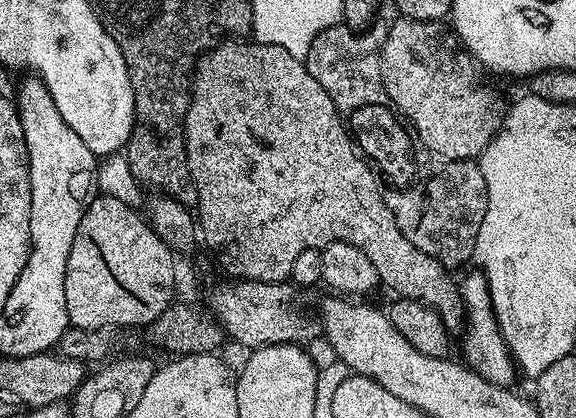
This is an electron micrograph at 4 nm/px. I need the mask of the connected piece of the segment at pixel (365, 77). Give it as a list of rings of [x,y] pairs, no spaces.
[[[382,20],[375,21],[373,26],[364,30],[350,30],[345,24],[326,29],[330,34],[328,62],[322,64],[324,66],[322,76],[312,74],[312,80],[316,80],[316,84],[320,84],[324,92],[328,92],[338,110],[338,115],[346,123],[351,135],[356,132],[356,126],[350,126],[354,122],[354,114],[366,110],[368,104],[372,104],[370,108],[382,108],[382,110],[386,110],[384,108],[386,105],[388,108],[394,108],[382,83],[382,45],[386,39],[387,29],[387,23],[385,21],[382,23]]]

